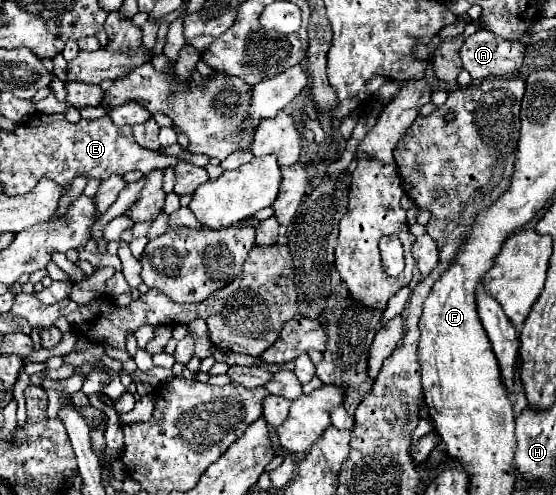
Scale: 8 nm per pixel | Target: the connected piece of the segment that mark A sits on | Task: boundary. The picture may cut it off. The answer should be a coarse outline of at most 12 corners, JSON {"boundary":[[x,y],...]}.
{"boundary":[[477,29],[459,55],[473,79],[513,75],[525,45]]}

